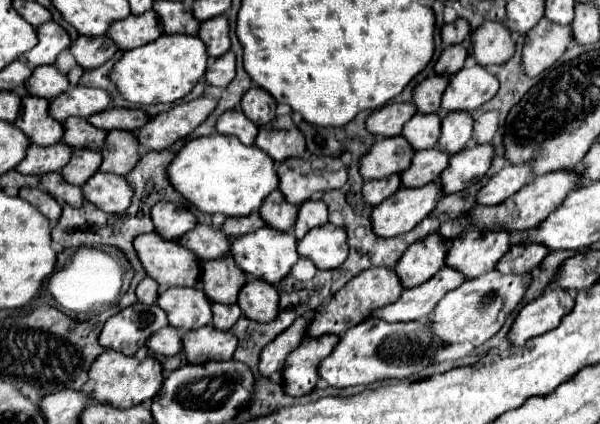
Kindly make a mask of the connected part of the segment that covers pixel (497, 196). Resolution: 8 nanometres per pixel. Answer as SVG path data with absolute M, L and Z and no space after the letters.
M523 162L519 166L507 164L501 172L497 172L479 192L477 202L483 206L495 206L519 192L533 178L533 162Z

